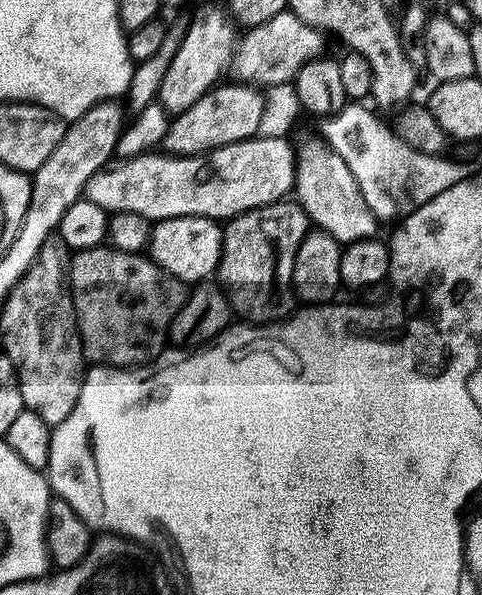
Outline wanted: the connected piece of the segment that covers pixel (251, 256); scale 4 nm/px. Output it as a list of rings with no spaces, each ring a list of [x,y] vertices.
[[[282,199],[276,204],[267,204],[249,212],[241,212],[239,216],[233,216],[231,220],[227,221],[222,228],[220,261],[216,265],[215,275],[218,277],[220,287],[224,289],[228,303],[232,305],[233,313],[244,319],[241,321],[252,326],[271,324],[285,319],[282,315],[282,306],[280,306],[284,298],[282,298],[282,290],[278,286],[278,248],[276,248],[276,242],[264,242],[264,232],[260,234],[260,230],[256,228],[256,222],[260,222],[260,218],[276,218],[276,216],[294,216],[294,218],[300,218],[300,222],[302,222],[303,208],[299,203],[288,203],[287,199]]]

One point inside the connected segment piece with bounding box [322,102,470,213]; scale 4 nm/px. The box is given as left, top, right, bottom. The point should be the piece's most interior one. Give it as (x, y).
(395, 176)

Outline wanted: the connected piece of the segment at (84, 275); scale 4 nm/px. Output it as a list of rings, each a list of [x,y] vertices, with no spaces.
[[[111,246],[79,249],[71,257],[68,266],[68,287],[72,294],[72,308],[76,312],[76,328],[80,332],[80,341],[84,347],[85,361],[92,366],[103,366],[117,370],[147,365],[149,363],[147,360],[154,359],[163,350],[164,344],[166,345],[166,341],[168,340],[168,326],[174,322],[178,310],[182,310],[182,306],[189,294],[189,289],[186,287],[185,281],[178,279],[177,276],[170,276],[167,272],[163,272],[147,255],[124,252],[120,248],[113,248]]]

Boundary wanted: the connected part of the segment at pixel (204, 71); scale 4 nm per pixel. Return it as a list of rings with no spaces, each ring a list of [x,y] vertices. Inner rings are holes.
[[[216,8],[200,12],[184,28],[184,37],[180,39],[180,48],[174,54],[170,66],[160,83],[158,103],[165,112],[175,114],[190,110],[198,98],[202,98],[217,83],[220,72],[229,65],[234,51],[234,36],[231,28],[224,24]]]

